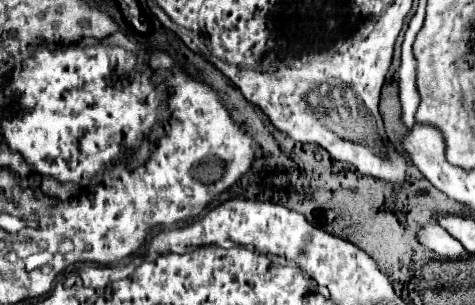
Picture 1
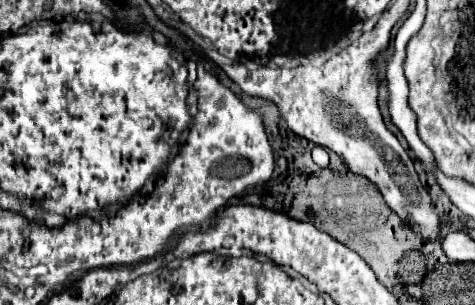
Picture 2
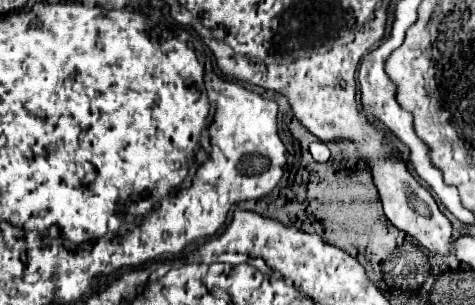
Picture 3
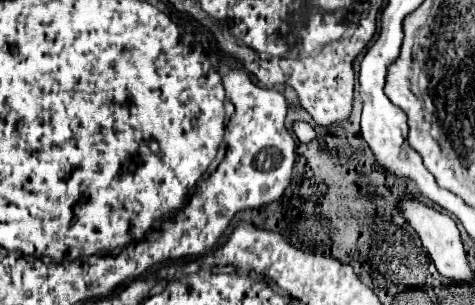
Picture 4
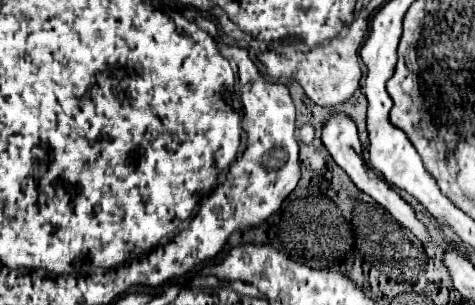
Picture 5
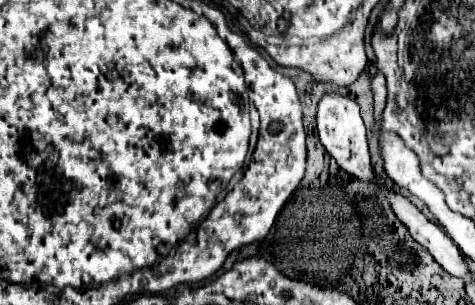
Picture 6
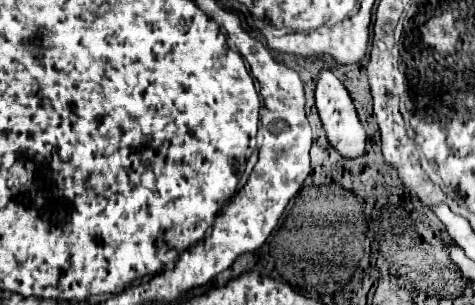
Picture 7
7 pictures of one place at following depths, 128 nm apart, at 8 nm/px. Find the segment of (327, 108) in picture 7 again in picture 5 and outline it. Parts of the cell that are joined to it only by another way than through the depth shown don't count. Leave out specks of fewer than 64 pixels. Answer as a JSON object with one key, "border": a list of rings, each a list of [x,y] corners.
{"border":[[[334,114],[334,116],[330,118],[330,122],[328,122],[328,124],[324,126],[324,130],[322,130],[322,142],[324,142],[324,146],[328,148],[328,152],[330,152],[330,156],[334,158],[334,162],[352,178],[352,182],[354,182],[364,194],[372,196],[372,198],[374,198],[382,208],[386,208],[402,226],[410,228],[418,240],[428,240],[428,230],[426,230],[424,224],[414,216],[412,206],[410,206],[408,202],[404,202],[404,200],[398,196],[398,192],[392,190],[382,178],[378,178],[370,166],[366,166],[366,162],[364,162],[364,158],[362,158],[362,146],[360,146],[360,140],[358,140],[356,124],[354,124],[348,116]]]}

